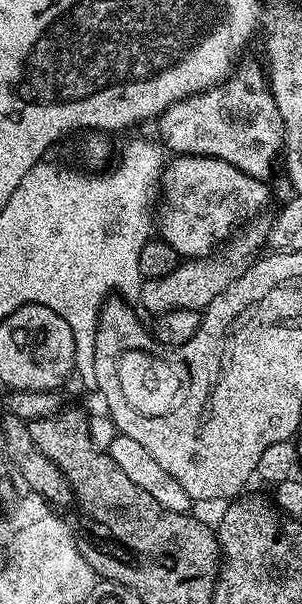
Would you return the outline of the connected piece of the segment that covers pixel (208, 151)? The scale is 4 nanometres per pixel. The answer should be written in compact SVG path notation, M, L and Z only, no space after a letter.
M238 63L229 77L214 88L188 96L162 112L160 139L167 148L169 143L173 154L219 158L251 178L268 181L273 163L278 163L285 146L285 123L269 87L266 69L245 63Z

